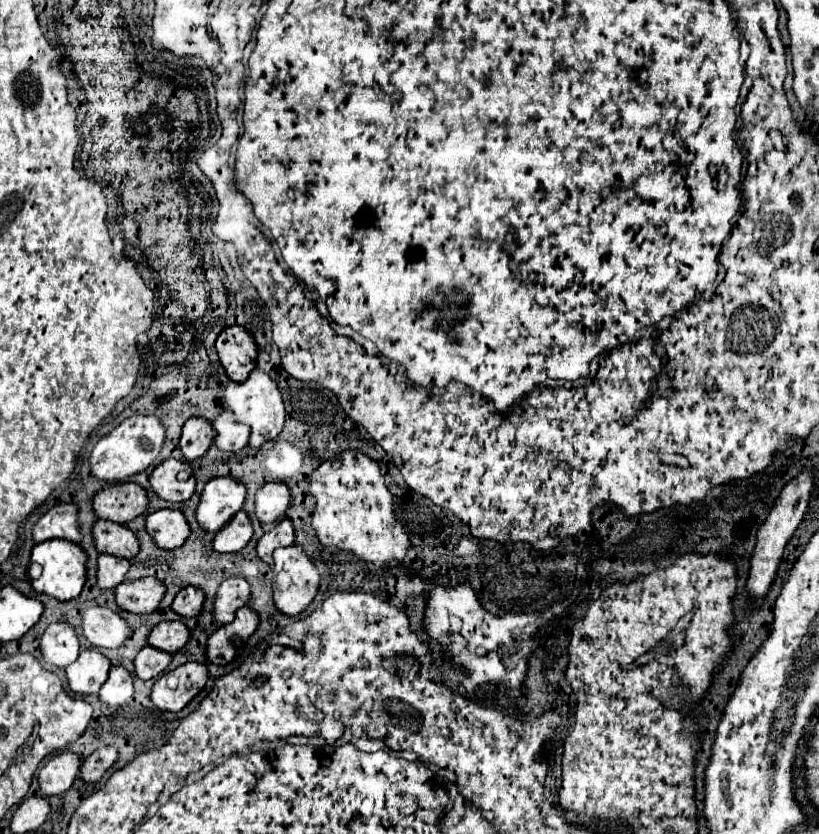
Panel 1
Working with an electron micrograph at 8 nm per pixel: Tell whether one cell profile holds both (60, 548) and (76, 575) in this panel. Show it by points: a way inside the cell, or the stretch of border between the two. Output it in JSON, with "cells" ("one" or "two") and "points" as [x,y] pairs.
{"cells":"one","points":[[78,572]]}

